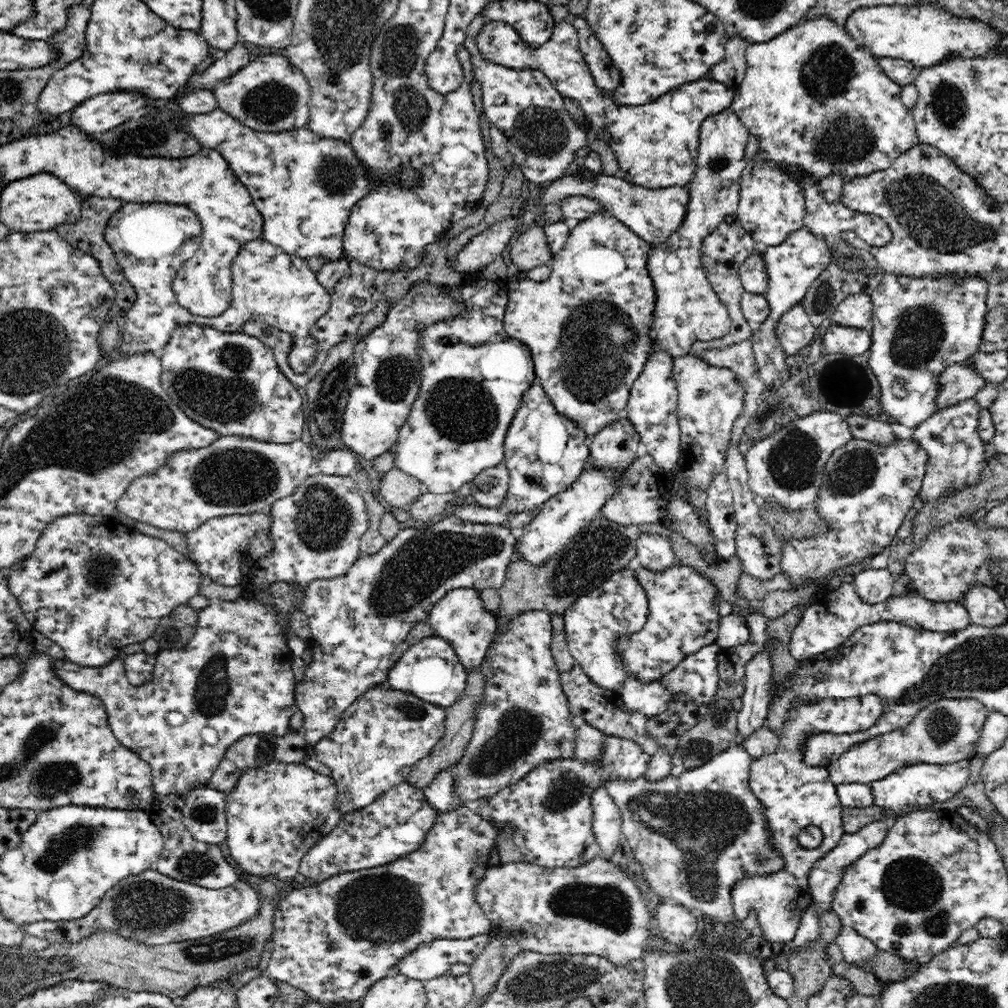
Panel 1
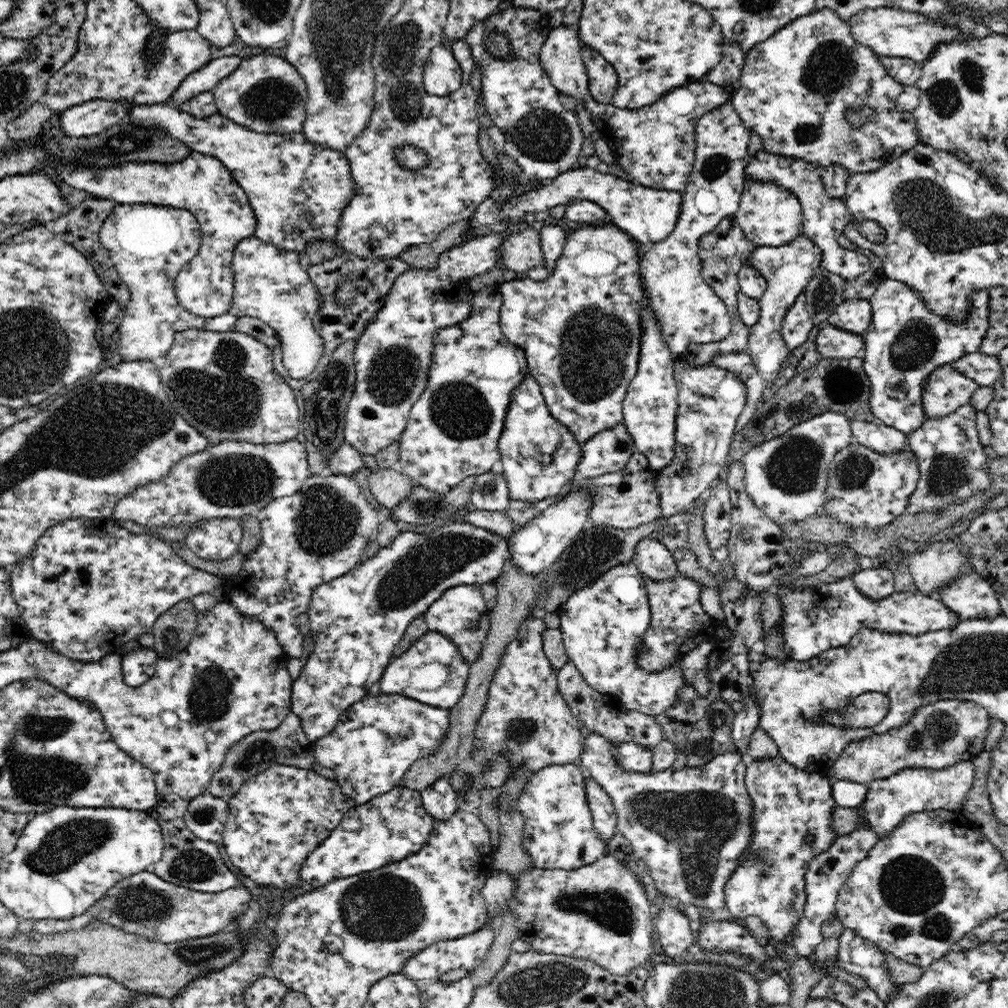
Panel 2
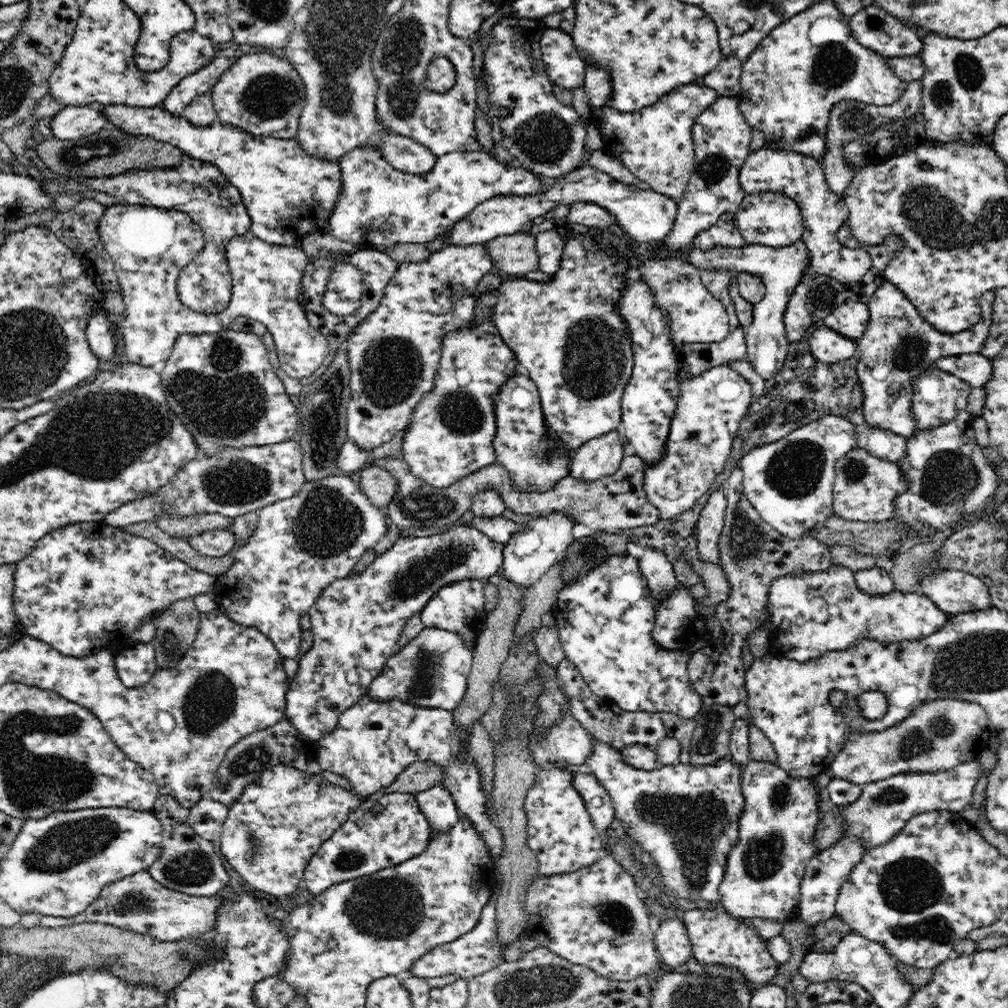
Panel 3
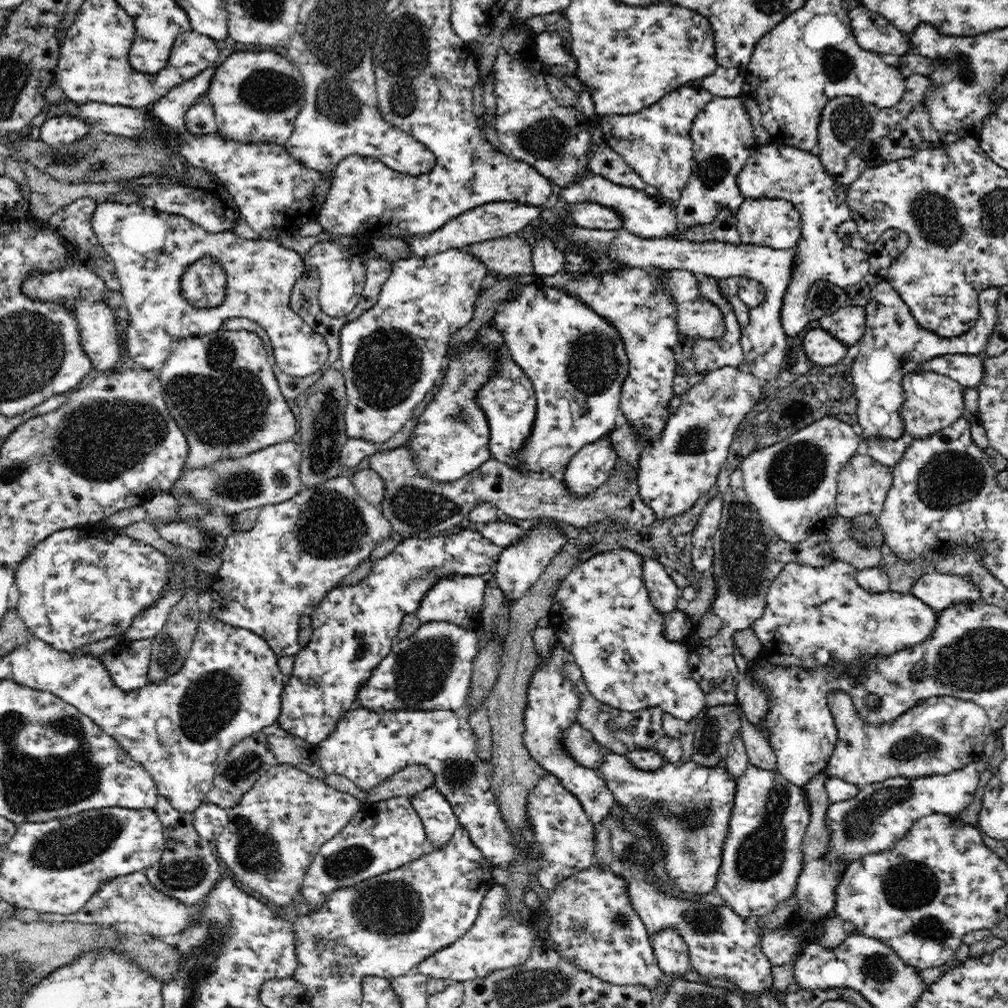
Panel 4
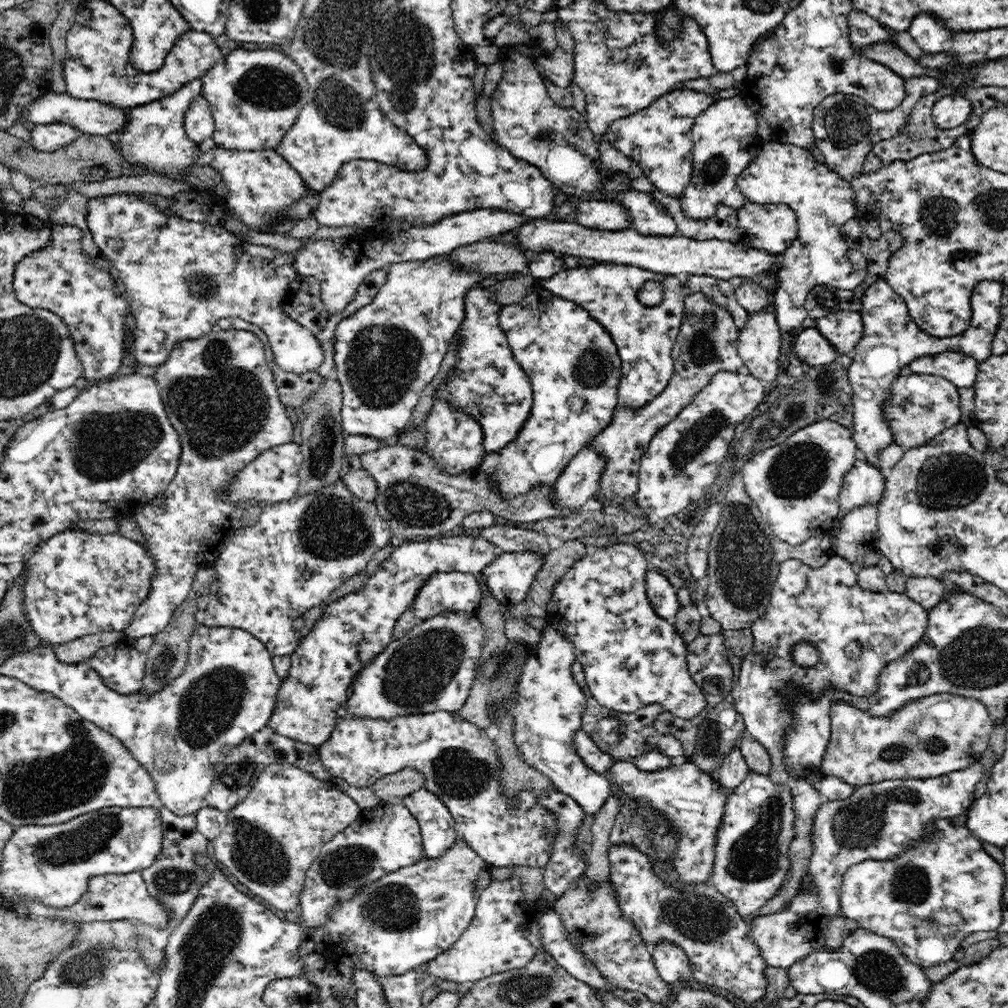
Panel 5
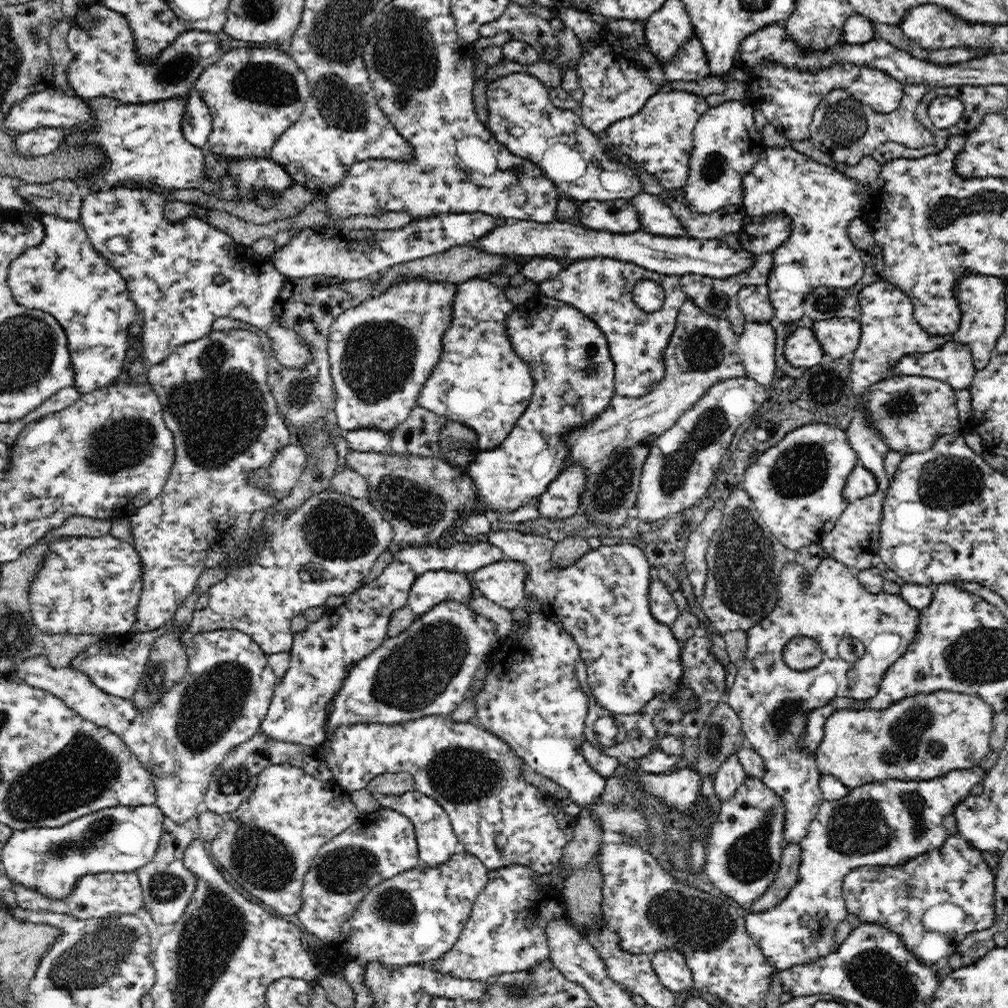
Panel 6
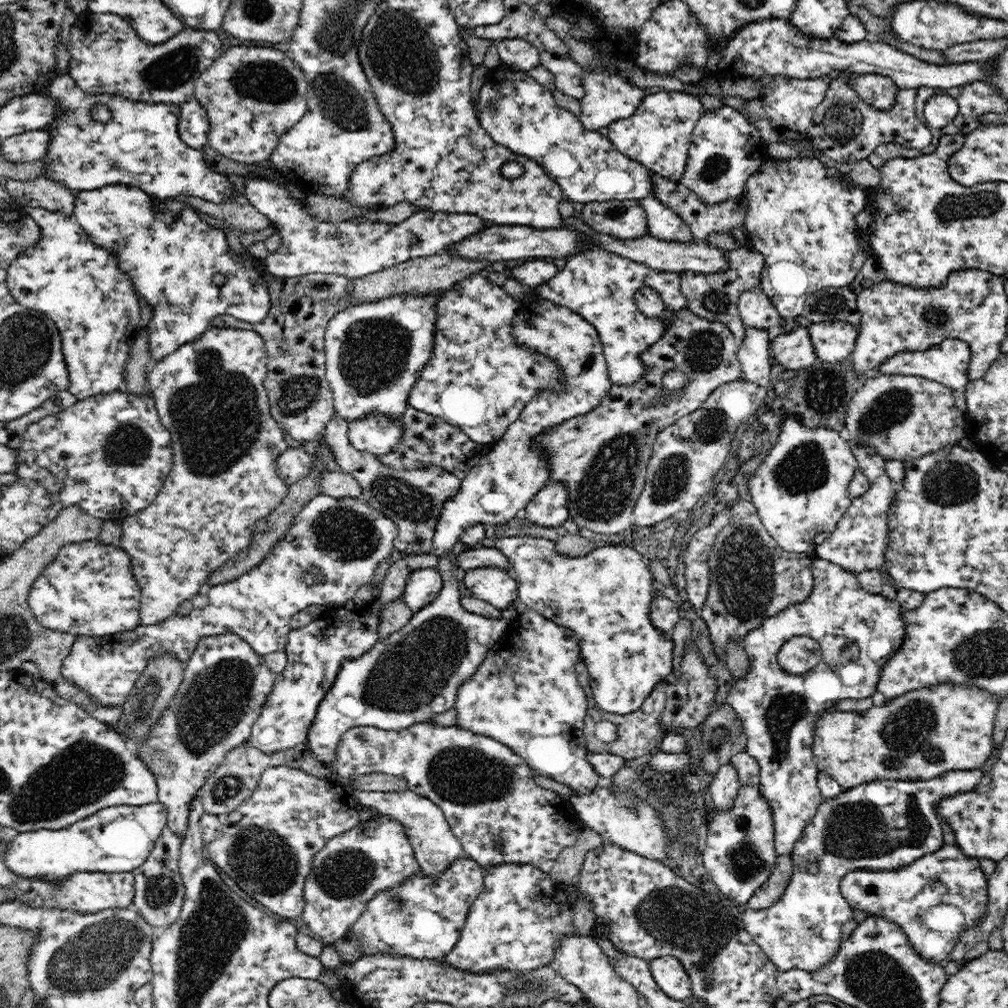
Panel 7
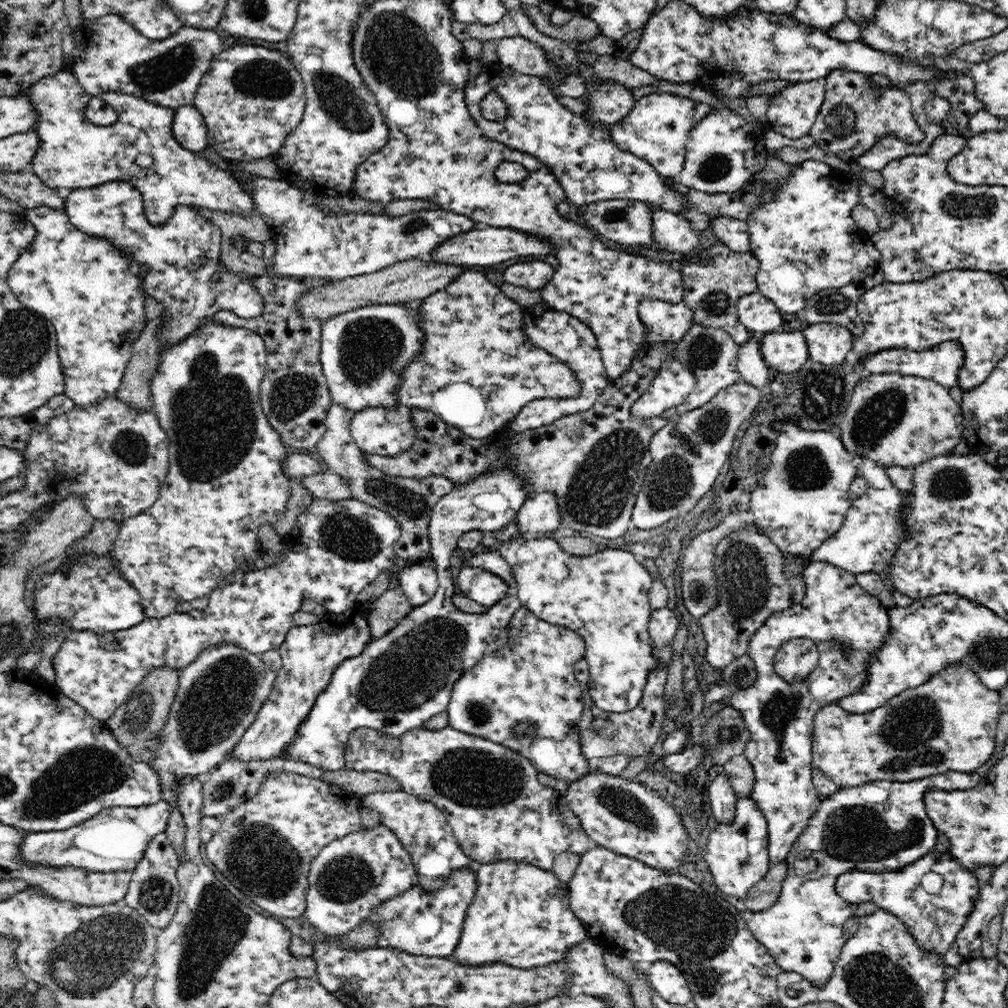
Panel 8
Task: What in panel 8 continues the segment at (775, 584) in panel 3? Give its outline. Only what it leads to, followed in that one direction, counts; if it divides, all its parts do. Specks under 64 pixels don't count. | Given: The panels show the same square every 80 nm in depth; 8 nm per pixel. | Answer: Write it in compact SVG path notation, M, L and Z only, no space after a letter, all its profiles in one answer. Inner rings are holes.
M809 561L809 563L804 567L802 575L804 582L806 582L806 594L804 595L804 598L798 604L789 606L787 609L772 614L772 616L770 616L770 618L764 622L764 626L760 626L760 628L756 630L754 634L752 634L752 638L749 638L747 654L753 660L754 667L756 667L756 680L752 682L752 686L734 691L734 694L729 701L729 704L736 708L742 719L744 719L746 728L750 733L750 742L748 742L746 745L745 755L748 759L748 762L751 762L751 765L755 770L755 785L751 790L751 798L755 799L755 805L759 806L759 810L762 810L764 820L767 822L767 851L772 865L780 864L780 862L785 860L785 856L788 854L788 852L790 852L791 846L797 841L797 838L800 836L800 834L804 832L806 826L808 826L810 817L813 814L816 814L816 810L820 808L822 796L815 789L811 777L811 772L814 768L812 752L812 732L814 732L814 729L812 724L814 722L815 712L818 709L823 708L824 705L836 703L842 698L852 696L852 694L860 694L860 690L864 690L864 685L867 684L867 670L870 669L871 662L874 661L876 657L878 657L879 648L882 645L887 644L887 638L891 634L890 608L884 607L876 595L868 594L857 583L855 575L851 572L841 569L838 566L834 566L832 563ZM792 638L809 638L812 642L815 642L815 645L817 646L817 649L820 653L818 666L812 670L812 672L810 672L810 674L804 680L802 680L802 682L796 683L797 685L789 685L794 683L786 683L786 681L779 674L776 674L775 668L773 667L775 654L778 652L778 649L780 646L782 646L782 644L788 642L788 640L792 640Z

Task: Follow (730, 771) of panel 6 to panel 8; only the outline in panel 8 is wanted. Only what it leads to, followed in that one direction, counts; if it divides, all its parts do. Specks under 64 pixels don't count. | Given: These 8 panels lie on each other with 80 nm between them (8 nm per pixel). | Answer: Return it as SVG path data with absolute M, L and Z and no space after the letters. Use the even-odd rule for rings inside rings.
M721 769L717 770L710 785L710 806L715 823L729 822L736 814L737 798L732 790L730 778Z

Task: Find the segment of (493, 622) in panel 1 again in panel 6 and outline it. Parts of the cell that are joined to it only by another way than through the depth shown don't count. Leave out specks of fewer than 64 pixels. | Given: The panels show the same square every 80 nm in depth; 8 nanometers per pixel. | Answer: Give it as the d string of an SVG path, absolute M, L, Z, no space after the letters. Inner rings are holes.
M429 570L411 586L407 604L420 616L448 599L467 606L474 598L474 591L466 573Z

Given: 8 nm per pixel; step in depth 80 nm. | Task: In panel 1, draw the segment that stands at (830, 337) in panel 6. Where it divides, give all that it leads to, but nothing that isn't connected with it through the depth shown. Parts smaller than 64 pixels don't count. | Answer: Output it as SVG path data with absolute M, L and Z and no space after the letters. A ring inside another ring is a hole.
M860 293L847 296L832 314L834 323L842 326L867 328L873 317L873 302L870 295Z

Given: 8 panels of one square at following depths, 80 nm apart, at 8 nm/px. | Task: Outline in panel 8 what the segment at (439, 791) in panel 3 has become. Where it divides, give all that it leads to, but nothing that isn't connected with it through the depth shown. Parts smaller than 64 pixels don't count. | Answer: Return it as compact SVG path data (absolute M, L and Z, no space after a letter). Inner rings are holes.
M402 790L358 795L358 800L361 806L377 810L381 816L381 824L393 830L396 838L402 842L404 850L411 855L412 862L415 863L418 883L424 891L438 890L454 870L460 870L461 867L472 864L471 858L464 854L459 845L444 813L440 812L435 804Z

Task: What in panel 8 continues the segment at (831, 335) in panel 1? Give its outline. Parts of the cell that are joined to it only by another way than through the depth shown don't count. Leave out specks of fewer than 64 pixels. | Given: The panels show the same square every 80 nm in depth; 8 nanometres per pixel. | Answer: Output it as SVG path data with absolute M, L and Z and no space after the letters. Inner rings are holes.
M774 331L760 334L760 337L764 362L777 372L796 372L809 360L807 342L802 331Z

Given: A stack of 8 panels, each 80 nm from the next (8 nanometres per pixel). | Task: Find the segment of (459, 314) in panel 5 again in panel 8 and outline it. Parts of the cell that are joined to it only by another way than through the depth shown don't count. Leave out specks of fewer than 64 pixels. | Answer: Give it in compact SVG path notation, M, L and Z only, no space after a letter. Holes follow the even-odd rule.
M377 303L345 311L322 322L319 359L329 393L336 405L358 414L360 410L384 407L396 410L400 406L395 392L401 381L401 370L421 351L424 333L419 327L419 310L415 303Z

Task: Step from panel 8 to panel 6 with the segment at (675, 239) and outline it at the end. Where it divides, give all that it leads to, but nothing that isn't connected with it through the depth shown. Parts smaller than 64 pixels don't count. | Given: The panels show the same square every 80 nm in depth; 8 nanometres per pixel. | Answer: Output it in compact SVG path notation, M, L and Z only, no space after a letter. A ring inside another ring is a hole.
M642 192L632 196L629 200L640 216L641 230L668 238L684 238L687 236L678 218L657 196Z

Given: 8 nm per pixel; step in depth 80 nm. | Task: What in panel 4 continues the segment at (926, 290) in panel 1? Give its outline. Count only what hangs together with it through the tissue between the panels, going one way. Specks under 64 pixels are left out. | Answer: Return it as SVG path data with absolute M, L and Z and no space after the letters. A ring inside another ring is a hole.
M886 280L877 283L871 290L871 299L865 305L865 333L857 342L860 345L859 354L851 364L851 375L854 385L854 395L858 403L858 424L862 427L862 440L864 439L900 439L904 437L904 418L900 415L904 402L903 378L908 373L916 373L920 370L919 366L923 362L931 361L932 358L939 357L943 354L974 354L984 356L986 346L994 326L996 326L996 314L999 298L999 287L988 287L980 294L980 323L971 328L970 331L944 338L938 334L928 331L920 326L912 316L911 310L903 298L895 291L895 288Z

